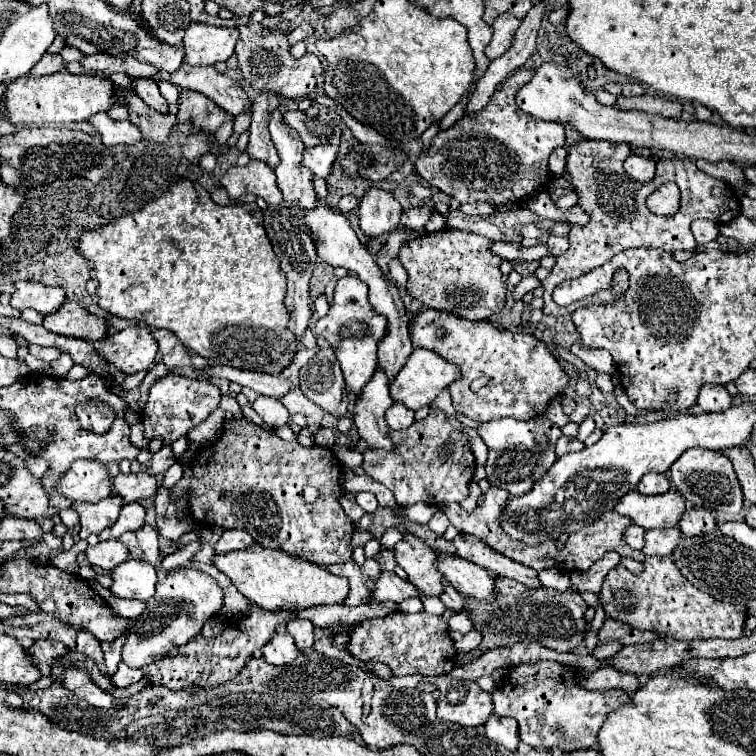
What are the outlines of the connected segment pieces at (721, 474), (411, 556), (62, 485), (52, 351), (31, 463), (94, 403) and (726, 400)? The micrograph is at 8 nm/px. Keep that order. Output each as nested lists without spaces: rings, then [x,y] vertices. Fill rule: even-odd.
[[[692,448],[690,452],[684,452],[672,466],[670,466],[670,480],[674,488],[682,494],[682,498],[688,504],[694,504],[698,508],[710,508],[714,512],[728,512],[738,514],[744,506],[744,494],[742,486],[738,484],[738,478],[734,474],[734,468],[730,464],[730,458],[726,458],[720,452],[710,452],[702,448]]]
[[[404,534],[404,538],[394,546],[396,562],[408,574],[408,580],[428,596],[440,596],[446,586],[446,578],[438,572],[436,552],[420,538]]]
[[[76,460],[56,488],[76,502],[98,502],[112,494],[112,476],[98,460]]]
[[[30,346],[30,354],[36,356],[38,360],[44,360],[44,362],[54,362],[60,358],[62,352],[58,352],[58,348],[42,348],[42,346]]]
[[[29,455],[26,460],[26,465],[30,470],[31,474],[38,479],[42,479],[44,474],[48,470],[48,465],[45,460],[39,456]]]
[[[88,400],[76,408],[76,416],[78,416],[82,428],[86,428],[94,434],[106,434],[110,424],[116,418],[116,412],[114,412],[114,408],[110,408],[108,404],[102,404],[100,400]]]
[[[706,384],[706,386],[700,390],[698,406],[700,406],[704,412],[726,410],[726,408],[730,408],[732,404],[734,404],[734,396],[732,396],[724,386]]]

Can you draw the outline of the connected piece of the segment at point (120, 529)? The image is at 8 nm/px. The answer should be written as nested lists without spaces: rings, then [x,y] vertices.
[[[124,504],[120,510],[118,520],[112,526],[105,528],[99,535],[99,540],[120,538],[124,532],[136,532],[144,526],[146,520],[146,508],[140,504]]]

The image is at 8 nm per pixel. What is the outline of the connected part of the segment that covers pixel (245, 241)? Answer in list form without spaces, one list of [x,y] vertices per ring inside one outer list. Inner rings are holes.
[[[182,180],[178,184],[174,184],[174,188],[170,188],[170,192],[164,192],[158,200],[146,204],[144,208],[140,208],[138,212],[130,214],[130,216],[120,216],[118,220],[104,224],[98,230],[90,230],[84,232],[78,238],[78,250],[82,252],[82,256],[86,260],[92,260],[94,270],[96,270],[96,278],[100,282],[96,294],[98,294],[98,306],[114,316],[120,318],[130,318],[130,320],[140,320],[152,328],[166,328],[170,332],[174,332],[178,336],[178,340],[194,350],[196,354],[214,360],[218,364],[230,364],[234,368],[242,368],[242,370],[256,370],[256,372],[266,372],[266,374],[280,374],[286,366],[290,366],[298,342],[296,336],[288,330],[288,312],[286,312],[286,304],[284,304],[284,296],[286,296],[286,276],[278,264],[278,256],[272,250],[272,244],[264,232],[264,224],[262,224],[262,212],[254,202],[238,202],[238,204],[228,204],[228,206],[220,206],[216,202],[212,202],[210,194],[196,182],[192,180]]]

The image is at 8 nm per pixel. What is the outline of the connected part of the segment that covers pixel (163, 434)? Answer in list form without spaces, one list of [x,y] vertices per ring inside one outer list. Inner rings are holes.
[[[166,374],[166,376],[158,378],[154,382],[154,386],[150,388],[148,404],[142,412],[144,434],[146,434],[146,438],[160,436],[160,438],[164,438],[164,444],[172,444],[180,436],[186,436],[190,428],[194,428],[196,424],[206,420],[210,416],[210,412],[218,408],[218,404],[220,404],[218,386],[214,386],[210,382],[194,380],[194,378]]]

